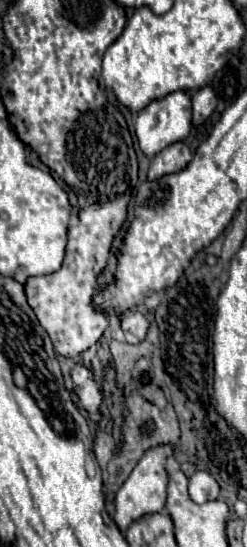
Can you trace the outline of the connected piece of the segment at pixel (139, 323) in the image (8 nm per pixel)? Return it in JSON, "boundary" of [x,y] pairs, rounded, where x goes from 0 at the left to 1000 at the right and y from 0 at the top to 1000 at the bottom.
{"boundary":[[[567,569],[494,576],[494,601],[502,601],[518,627],[567,627],[591,616],[599,598],[607,598],[607,590],[599,590],[591,576],[575,576]]]}

